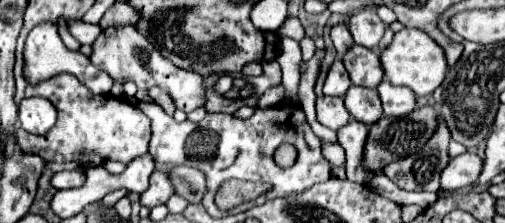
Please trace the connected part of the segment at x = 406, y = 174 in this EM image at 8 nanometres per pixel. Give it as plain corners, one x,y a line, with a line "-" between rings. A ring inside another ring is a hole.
440,118
440,126
436,134
422,146
420,152
392,162
384,168
384,174
402,190
412,192
438,192
440,190
440,172
448,164
448,142
450,132

